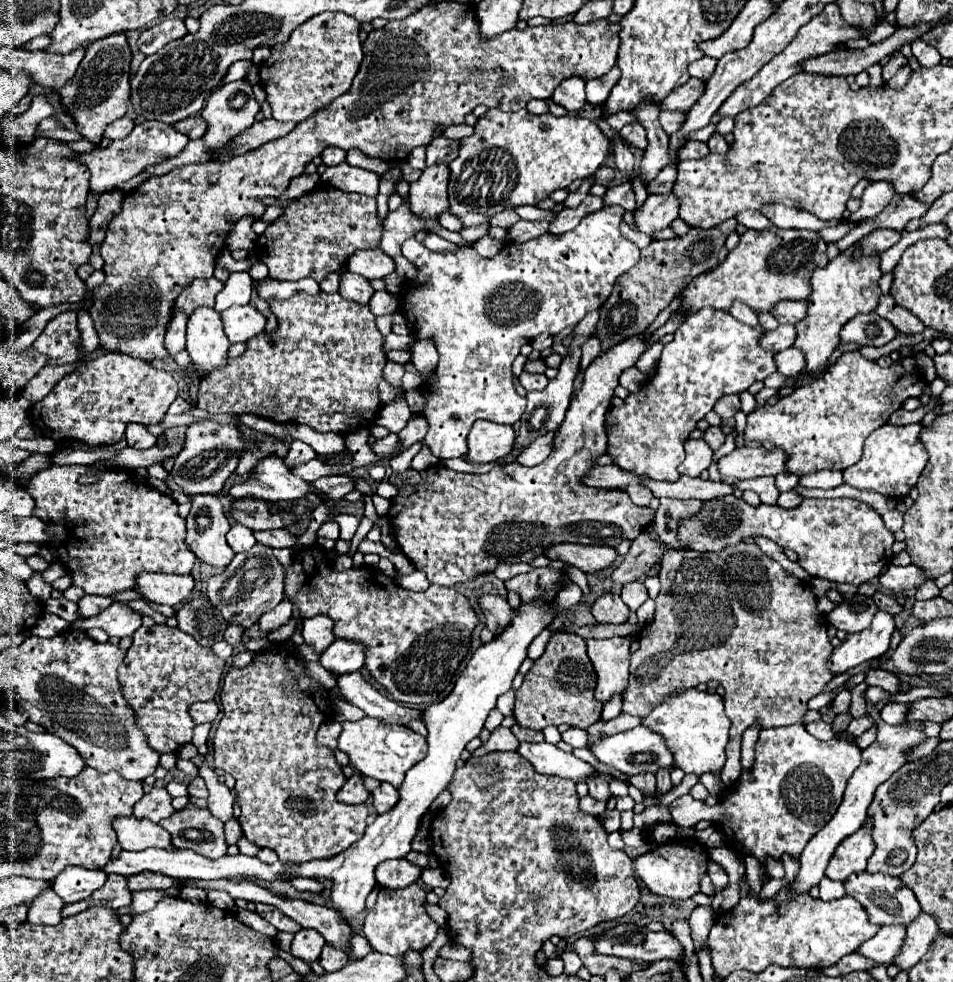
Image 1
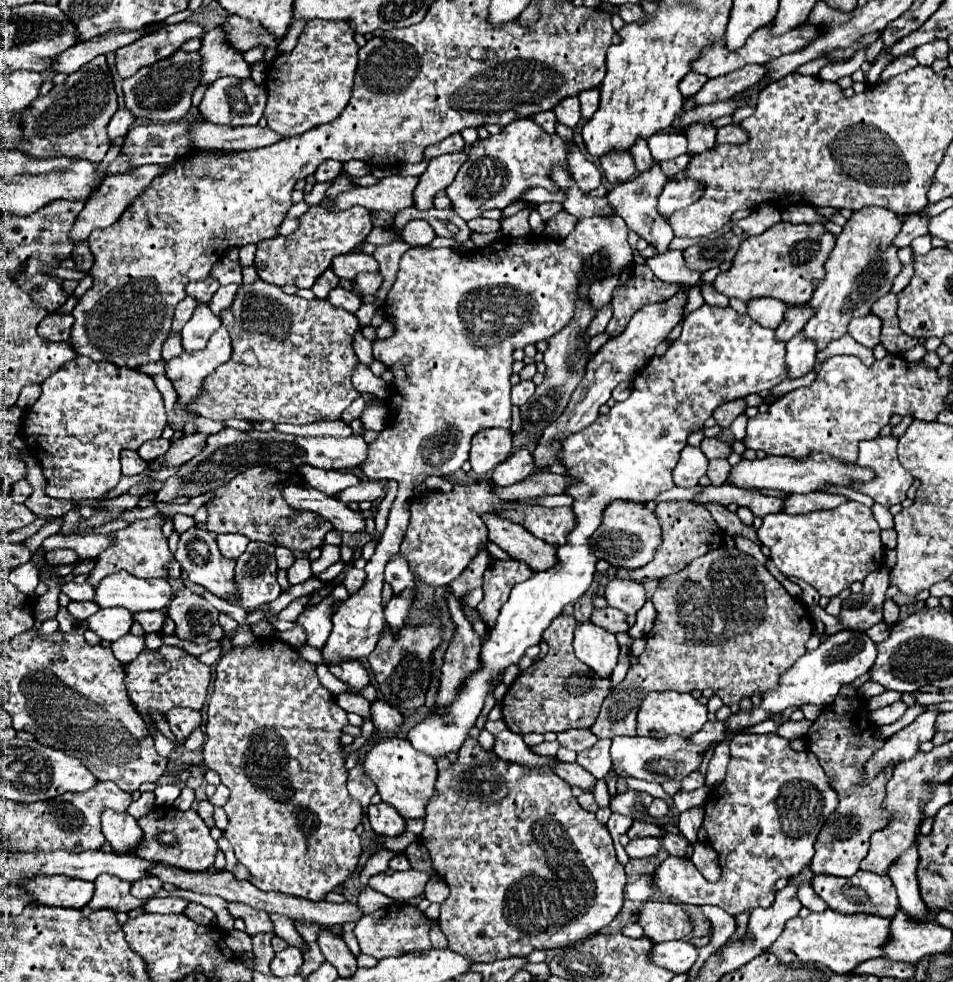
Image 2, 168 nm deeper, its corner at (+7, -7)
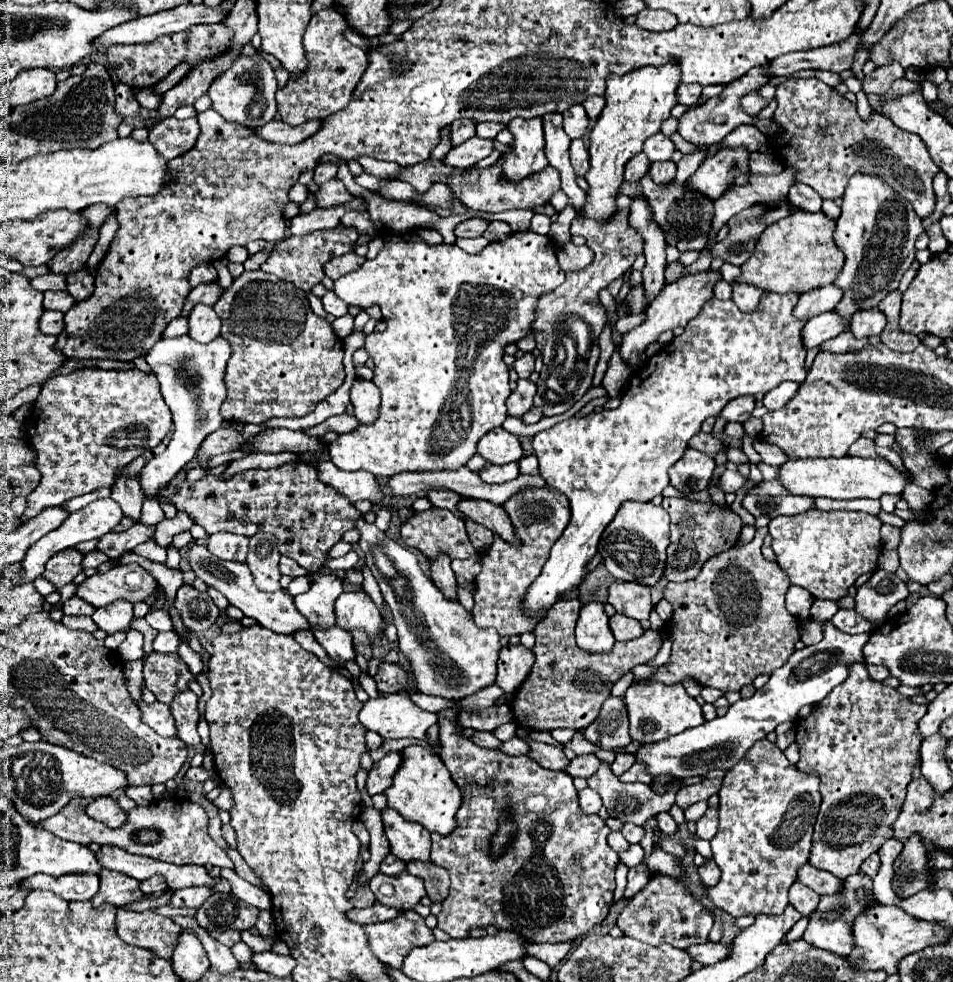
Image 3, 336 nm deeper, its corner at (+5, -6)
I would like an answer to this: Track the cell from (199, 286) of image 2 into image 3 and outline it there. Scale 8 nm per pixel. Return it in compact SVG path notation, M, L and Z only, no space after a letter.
M208 262L196 266L192 272L190 272L190 286L198 286L198 284L206 284L206 282L214 282L218 278L216 274L216 268Z

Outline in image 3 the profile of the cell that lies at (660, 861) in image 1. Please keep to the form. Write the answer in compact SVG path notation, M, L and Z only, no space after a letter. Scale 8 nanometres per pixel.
M770 740L756 742L746 758L738 762L722 782L720 796L720 830L712 838L714 862L722 870L722 878L716 886L708 888L708 898L716 908L732 914L734 918L744 914L782 914L788 906L788 888L796 880L798 866L808 862L812 846L812 828L816 822L816 812L820 806L818 778L814 774L802 774L794 764L790 764L782 750Z

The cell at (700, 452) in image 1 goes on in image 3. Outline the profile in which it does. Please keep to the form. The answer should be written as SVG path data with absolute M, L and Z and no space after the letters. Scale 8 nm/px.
M686 448L684 456L670 468L670 486L680 490L684 496L702 492L710 484L714 468L714 458L694 448Z

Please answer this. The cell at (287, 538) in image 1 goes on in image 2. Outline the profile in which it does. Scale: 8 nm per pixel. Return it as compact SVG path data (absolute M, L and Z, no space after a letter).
M276 547L276 553L274 555L276 555L276 561L278 561L278 567L280 569L288 569L294 563L294 555L286 547Z

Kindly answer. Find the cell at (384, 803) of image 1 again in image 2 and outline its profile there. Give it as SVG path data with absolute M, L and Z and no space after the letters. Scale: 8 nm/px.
M384 801L368 807L368 819L370 819L374 833L396 837L404 831L404 819L392 805L388 805Z

